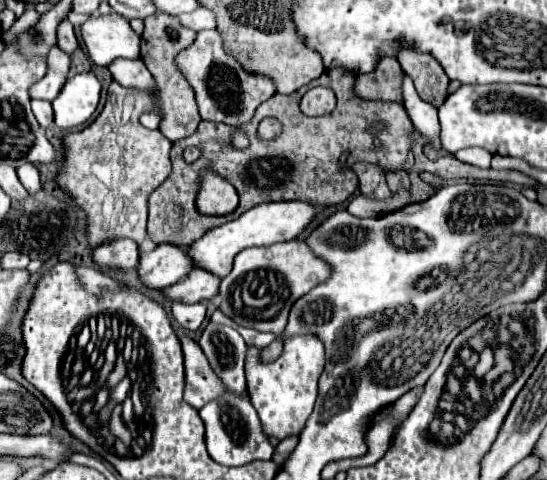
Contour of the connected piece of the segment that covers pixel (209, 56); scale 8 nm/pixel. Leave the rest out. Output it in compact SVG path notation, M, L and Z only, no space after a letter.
M217 29L199 31L195 43L177 55L177 63L195 89L203 121L241 127L253 119L255 109L263 101L275 95L273 79L245 69L233 55L229 55L229 51L223 47L223 35Z

